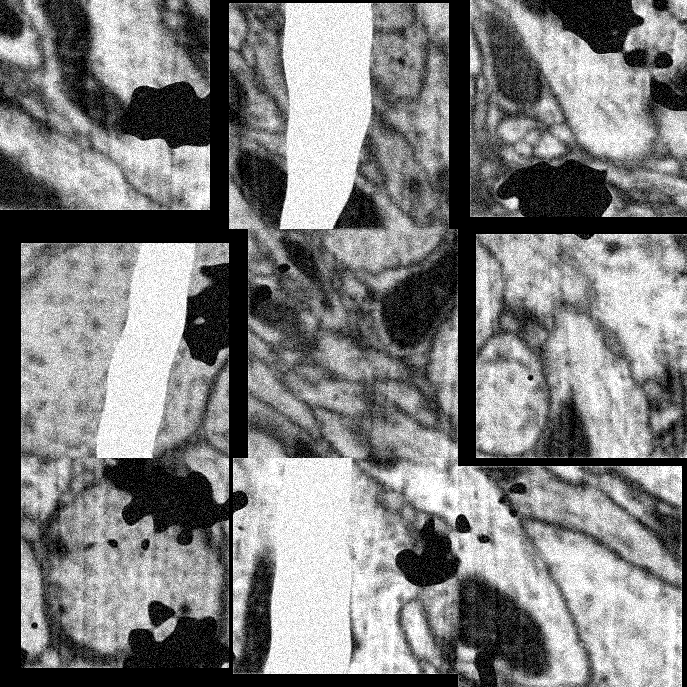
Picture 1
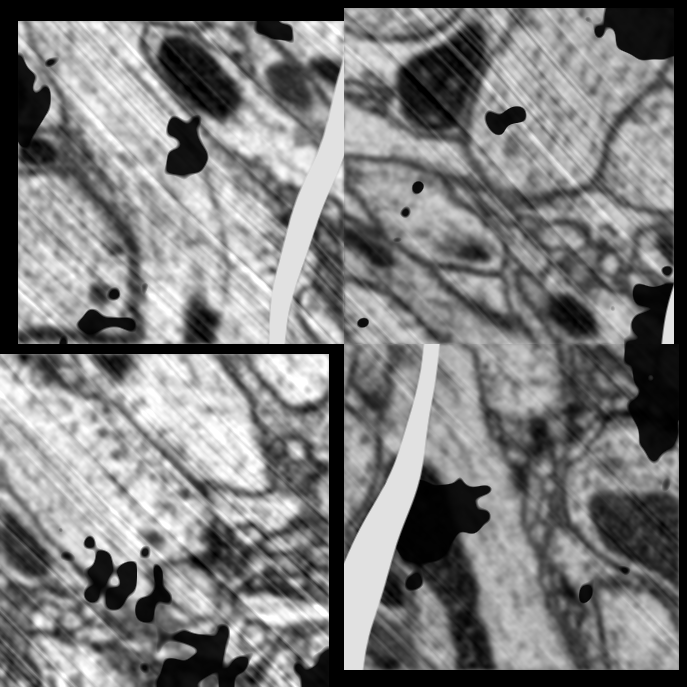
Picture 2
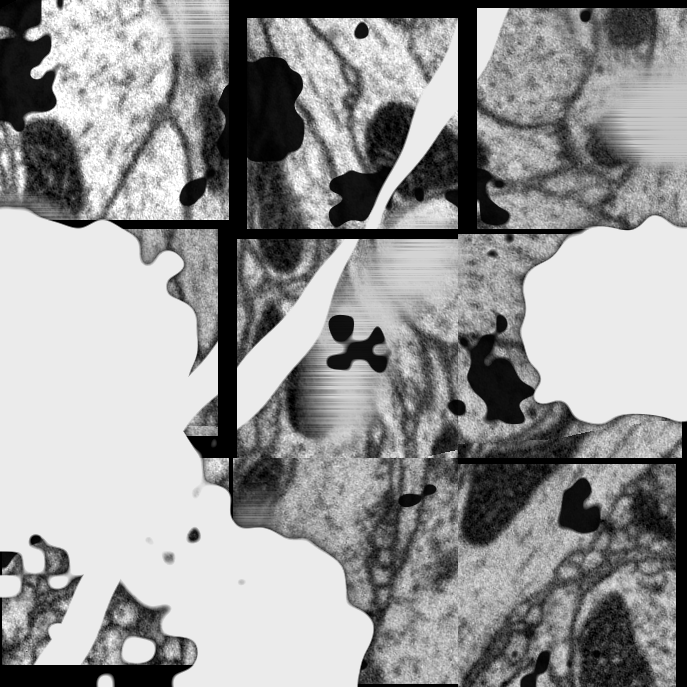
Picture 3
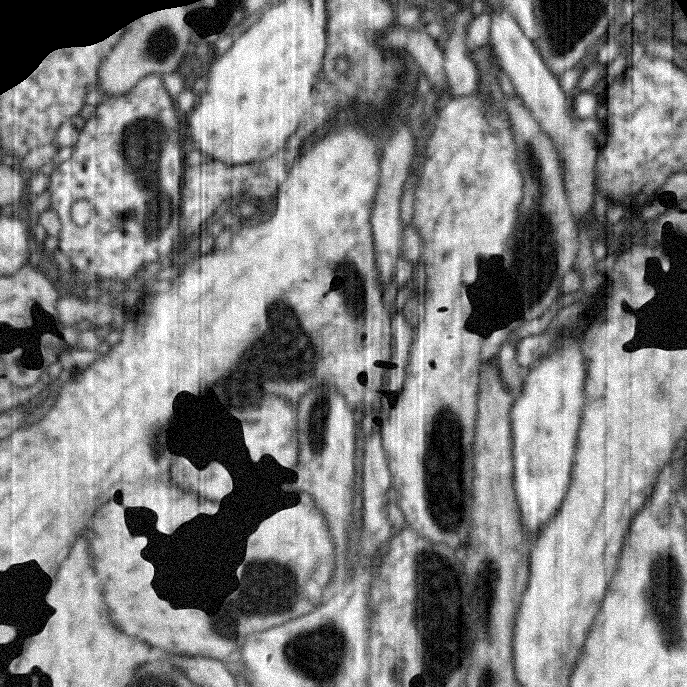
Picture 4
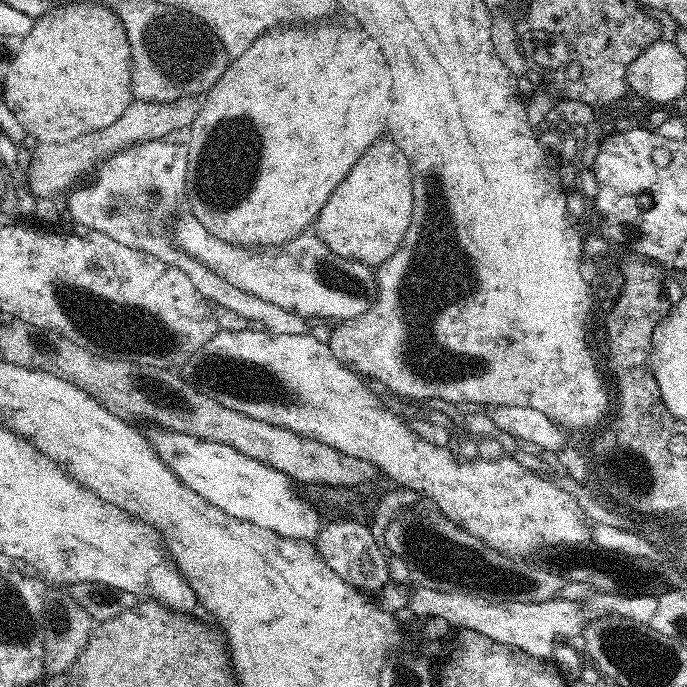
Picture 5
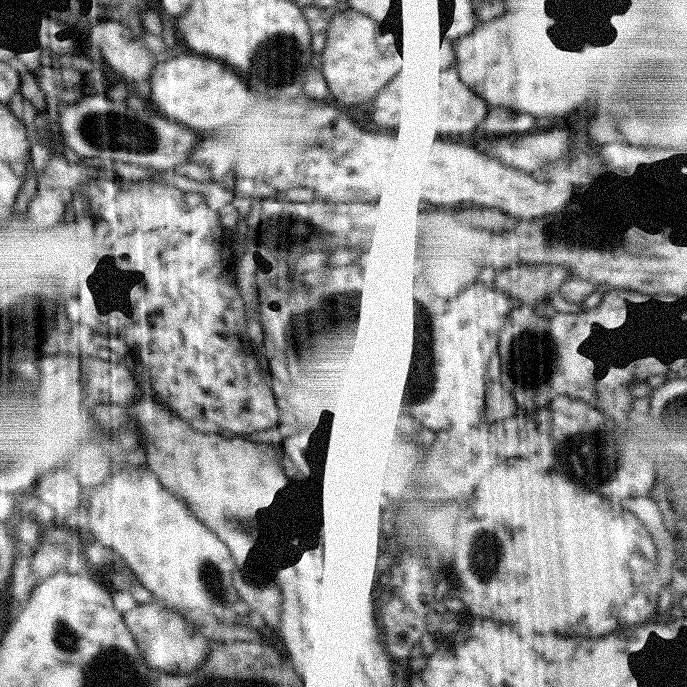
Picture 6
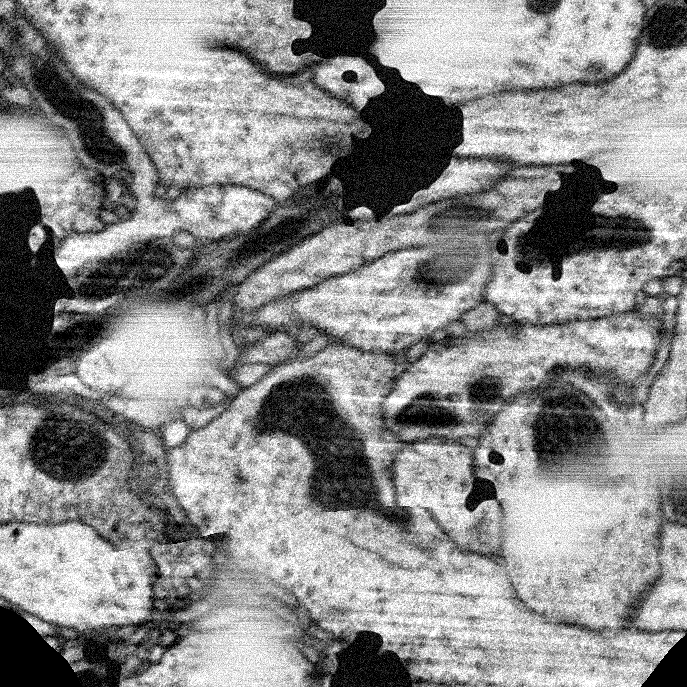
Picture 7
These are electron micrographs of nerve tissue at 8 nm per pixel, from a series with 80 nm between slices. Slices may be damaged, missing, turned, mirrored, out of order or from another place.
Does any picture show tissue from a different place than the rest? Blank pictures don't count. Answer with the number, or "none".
6

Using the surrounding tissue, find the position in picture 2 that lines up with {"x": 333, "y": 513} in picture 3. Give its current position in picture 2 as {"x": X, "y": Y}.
{"x": 0, "y": 394}

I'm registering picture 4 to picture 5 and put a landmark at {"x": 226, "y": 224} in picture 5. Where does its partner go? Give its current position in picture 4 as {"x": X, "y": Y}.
{"x": 306, "y": 569}

